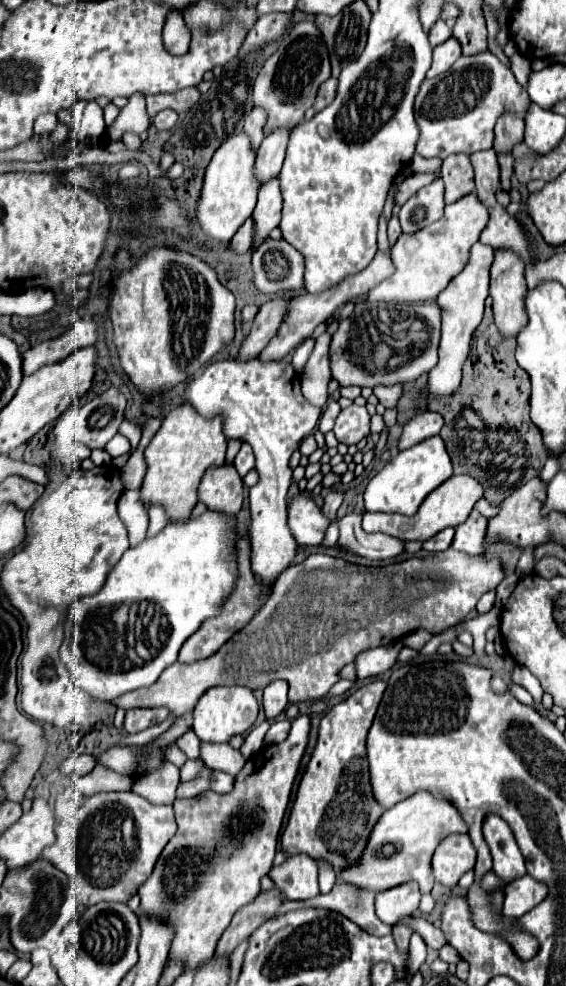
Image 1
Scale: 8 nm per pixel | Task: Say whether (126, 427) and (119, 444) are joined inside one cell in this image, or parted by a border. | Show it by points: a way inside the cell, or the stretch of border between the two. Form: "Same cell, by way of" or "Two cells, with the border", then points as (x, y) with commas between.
Two cells, with the border (118, 434), (124, 435), (125, 437), (127, 437), (127, 439), (129, 439), (131, 444), (130, 452)

